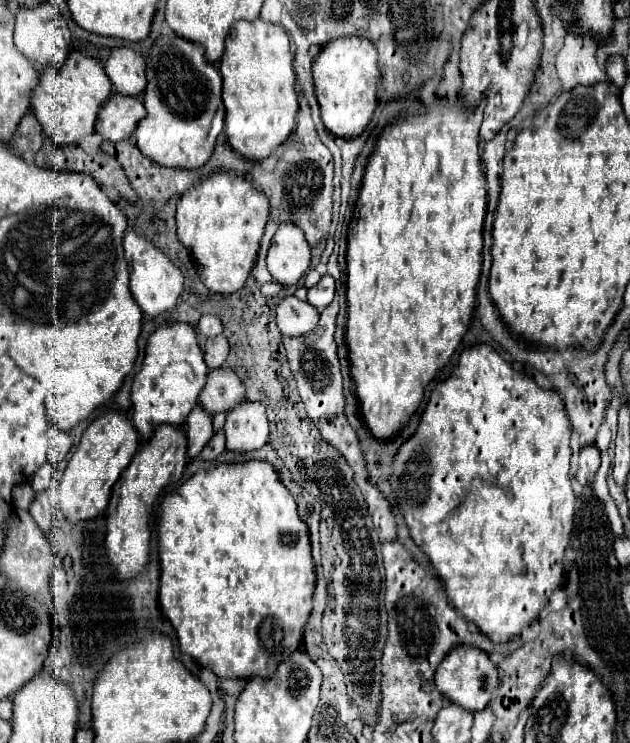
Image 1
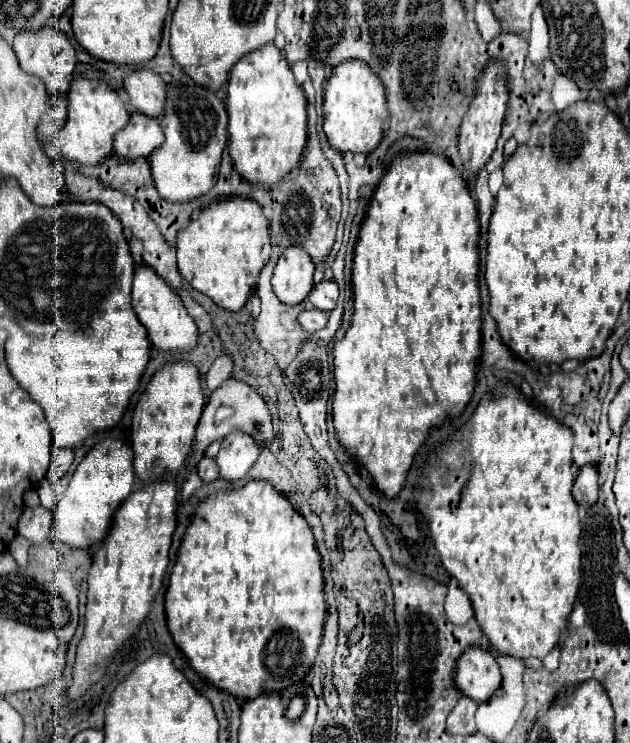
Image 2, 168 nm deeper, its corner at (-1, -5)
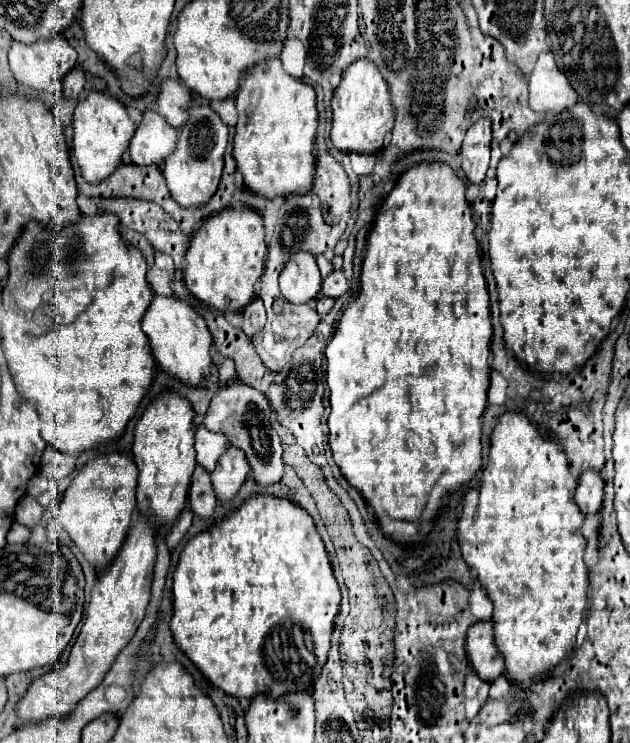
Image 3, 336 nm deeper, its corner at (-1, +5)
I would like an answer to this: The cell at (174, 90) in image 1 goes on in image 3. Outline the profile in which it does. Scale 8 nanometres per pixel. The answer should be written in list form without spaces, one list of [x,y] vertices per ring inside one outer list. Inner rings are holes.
[[[194,96],[190,118],[186,126],[178,130],[178,134],[180,138],[178,138],[176,152],[162,164],[164,178],[168,182],[172,198],[182,208],[204,206],[218,190],[218,182],[224,168],[224,152],[228,146],[228,128],[206,100],[200,100],[200,96]]]

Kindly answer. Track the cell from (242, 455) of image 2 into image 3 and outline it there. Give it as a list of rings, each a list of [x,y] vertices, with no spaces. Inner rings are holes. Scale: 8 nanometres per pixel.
[[[228,446],[226,452],[218,458],[216,470],[210,474],[216,500],[222,504],[230,502],[238,494],[246,476],[248,476],[248,462],[244,460],[244,454],[238,448]]]

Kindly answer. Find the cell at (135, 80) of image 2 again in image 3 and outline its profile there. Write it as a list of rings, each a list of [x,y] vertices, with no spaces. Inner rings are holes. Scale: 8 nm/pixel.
[[[166,80],[162,86],[162,94],[156,100],[156,110],[168,120],[170,126],[182,128],[188,120],[192,104],[192,94],[178,82]]]

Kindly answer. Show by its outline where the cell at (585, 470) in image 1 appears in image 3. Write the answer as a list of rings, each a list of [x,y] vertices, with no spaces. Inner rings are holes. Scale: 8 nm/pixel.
[[[584,472],[578,478],[576,488],[576,504],[582,510],[582,514],[596,514],[602,508],[602,496],[604,496],[604,480],[600,472]]]

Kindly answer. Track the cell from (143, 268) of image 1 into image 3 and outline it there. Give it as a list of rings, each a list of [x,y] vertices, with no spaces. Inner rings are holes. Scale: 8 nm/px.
[[[154,294],[152,304],[142,320],[142,330],[148,336],[148,342],[158,366],[168,376],[188,386],[206,384],[206,378],[210,376],[210,366],[212,366],[212,356],[210,356],[212,334],[204,318],[200,318],[200,314],[196,314],[190,308],[190,304],[186,304],[184,300]]]

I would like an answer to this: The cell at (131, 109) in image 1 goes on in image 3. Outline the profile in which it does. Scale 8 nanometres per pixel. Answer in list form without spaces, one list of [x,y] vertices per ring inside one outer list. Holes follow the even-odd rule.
[[[146,110],[130,144],[130,158],[138,166],[162,164],[176,150],[178,130],[156,110]]]

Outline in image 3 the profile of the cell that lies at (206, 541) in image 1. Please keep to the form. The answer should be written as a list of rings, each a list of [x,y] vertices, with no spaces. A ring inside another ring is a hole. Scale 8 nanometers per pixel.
[[[254,494],[238,510],[230,512],[218,524],[204,530],[202,534],[198,534],[186,544],[186,548],[180,554],[176,572],[174,572],[172,590],[174,590],[174,616],[170,620],[170,630],[172,630],[174,642],[214,686],[218,686],[220,690],[236,698],[254,698],[256,694],[268,694],[272,698],[280,698],[282,694],[288,694],[288,692],[302,692],[302,690],[310,692],[312,690],[312,684],[322,674],[322,668],[326,664],[326,658],[332,646],[330,636],[334,628],[334,618],[340,610],[340,588],[338,588],[336,578],[332,578],[330,558],[322,546],[322,538],[314,526],[314,520],[304,508],[300,508],[298,504],[290,500]]]

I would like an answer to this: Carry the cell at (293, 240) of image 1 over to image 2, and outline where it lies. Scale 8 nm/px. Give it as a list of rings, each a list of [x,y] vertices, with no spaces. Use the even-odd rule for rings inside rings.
[[[288,246],[276,262],[272,288],[280,302],[300,304],[312,290],[314,264],[300,246]]]

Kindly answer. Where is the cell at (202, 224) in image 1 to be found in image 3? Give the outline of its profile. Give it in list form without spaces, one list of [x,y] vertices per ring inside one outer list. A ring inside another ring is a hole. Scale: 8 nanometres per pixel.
[[[226,208],[204,220],[200,230],[190,238],[184,258],[184,286],[206,306],[220,312],[242,312],[256,296],[266,250],[262,216],[252,208]]]

